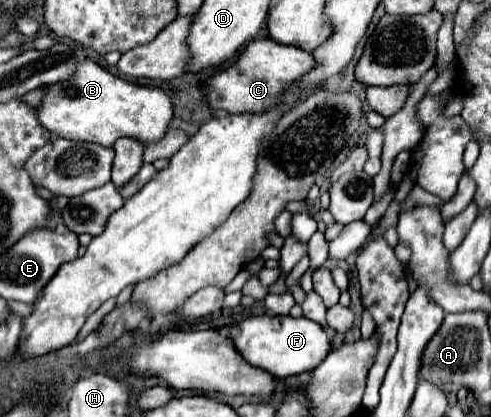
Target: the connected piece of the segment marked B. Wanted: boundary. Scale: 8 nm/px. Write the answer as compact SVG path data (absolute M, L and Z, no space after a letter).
M92 59L78 63L70 79L50 85L38 105L38 121L50 133L112 147L118 137L134 137L142 143L160 139L172 119L172 103L162 89L142 87L110 75Z

